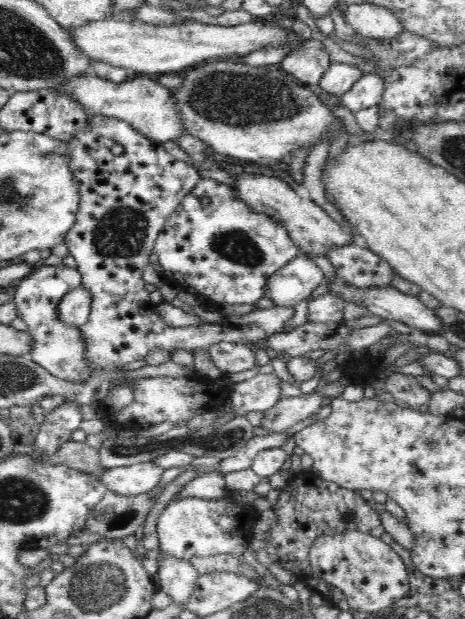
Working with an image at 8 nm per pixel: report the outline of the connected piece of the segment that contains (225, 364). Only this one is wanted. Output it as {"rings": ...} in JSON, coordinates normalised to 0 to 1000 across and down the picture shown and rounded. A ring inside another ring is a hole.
{"rings":[[[462,554],[454,557],[447,569],[462,593],[484,607],[553,593],[546,567],[529,561],[527,554]]]}

